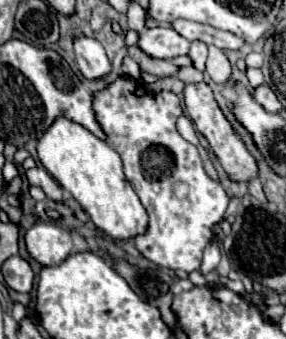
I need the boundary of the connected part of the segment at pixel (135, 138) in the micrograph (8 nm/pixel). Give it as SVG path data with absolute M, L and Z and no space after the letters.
M118 76L104 90L96 92L92 100L96 120L102 132L108 136L112 148L120 154L124 162L126 180L132 184L134 192L138 194L142 206L148 212L148 228L144 234L134 236L134 244L144 258L158 266L192 272L200 268L202 252L206 244L214 240L214 226L224 220L224 212L228 208L230 198L224 192L224 188L218 182L210 180L204 172L198 148L178 134L176 120L182 112L180 98L174 92L136 92L134 88L144 86L130 76Z

